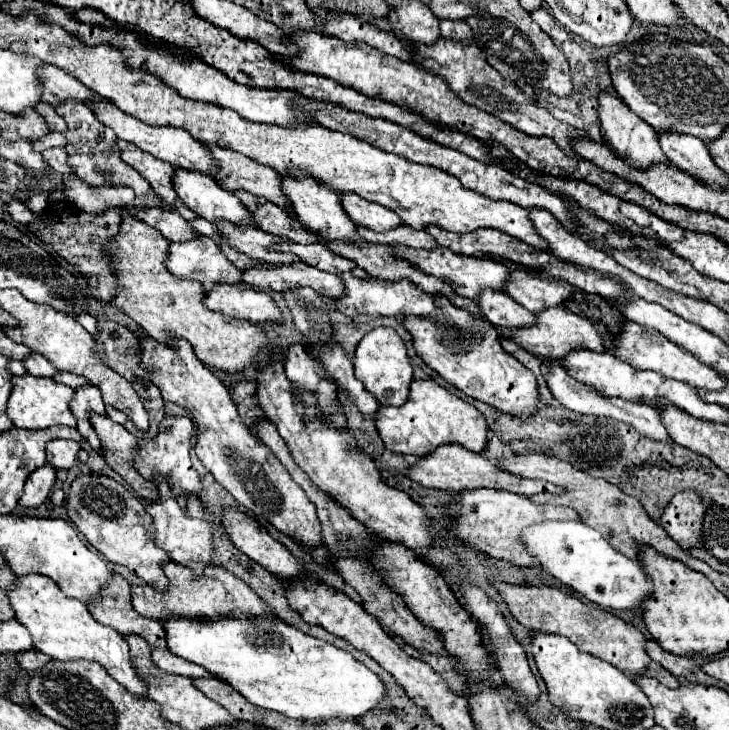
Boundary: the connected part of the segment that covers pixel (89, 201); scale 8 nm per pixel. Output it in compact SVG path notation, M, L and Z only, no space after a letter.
M78 177L66 181L66 189L64 189L68 201L78 207L84 209L84 213L104 213L106 209L122 209L128 211L128 207L134 207L134 197L132 197L132 189L128 187L88 187L84 181L80 181Z

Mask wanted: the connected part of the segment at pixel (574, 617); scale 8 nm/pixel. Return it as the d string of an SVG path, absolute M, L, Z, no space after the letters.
M496 583L496 589L504 597L510 613L528 629L542 631L542 633L556 633L568 637L578 649L586 651L592 657L608 661L616 665L626 675L646 675L658 679L666 687L680 687L680 681L670 675L670 671L662 669L656 661L652 661L646 653L646 637L630 623L622 621L620 617L612 615L610 611L580 601L568 593L562 593L554 587L516 587L508 583Z

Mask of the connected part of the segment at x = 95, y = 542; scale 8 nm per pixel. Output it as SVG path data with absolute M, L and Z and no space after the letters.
M78 475L72 481L66 511L72 523L84 533L88 543L96 547L110 563L120 563L144 579L150 587L158 591L168 589L168 577L162 573L162 563L170 561L166 551L158 549L152 541L152 517L146 513L146 507L118 481L104 475Z

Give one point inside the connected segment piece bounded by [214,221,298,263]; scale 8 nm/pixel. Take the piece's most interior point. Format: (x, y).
(245, 238)

